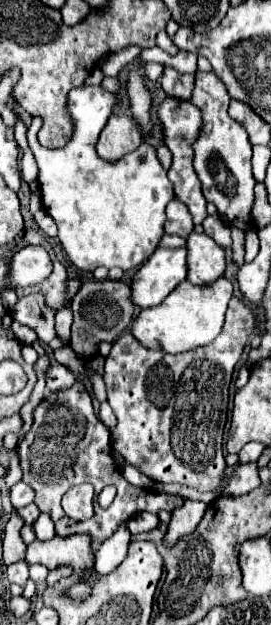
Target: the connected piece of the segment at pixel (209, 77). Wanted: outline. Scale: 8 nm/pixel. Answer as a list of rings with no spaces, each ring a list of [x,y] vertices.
[[[197,71],[195,75],[195,89],[191,103],[203,111],[203,127],[199,139],[195,141],[195,171],[203,183],[203,195],[211,201],[219,215],[231,223],[231,227],[239,227],[243,233],[253,229],[251,223],[251,209],[255,203],[255,177],[251,171],[251,143],[247,131],[229,117],[229,95],[225,85],[217,79],[213,71]]]

